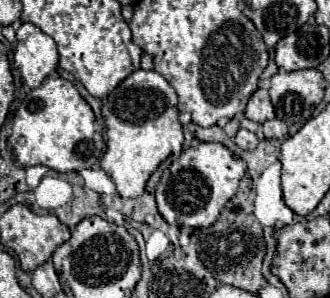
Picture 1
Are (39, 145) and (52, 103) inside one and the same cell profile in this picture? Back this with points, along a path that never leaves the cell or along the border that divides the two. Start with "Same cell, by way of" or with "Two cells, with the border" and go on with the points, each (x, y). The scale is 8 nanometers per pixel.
Same cell, by way of (41, 146)

